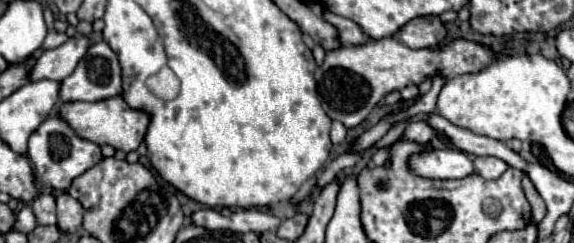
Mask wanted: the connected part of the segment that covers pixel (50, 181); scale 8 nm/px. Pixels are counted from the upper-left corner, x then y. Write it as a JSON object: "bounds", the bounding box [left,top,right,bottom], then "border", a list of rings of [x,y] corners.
{"bounds":[27,116,103,190],"border":[[[49,116],[29,138],[29,152],[27,152],[33,168],[35,168],[35,176],[37,180],[41,180],[43,184],[47,182],[47,186],[55,188],[55,190],[67,190],[71,186],[71,182],[81,176],[83,172],[87,172],[89,168],[93,168],[103,156],[101,156],[101,148],[89,140],[79,138],[61,118],[57,116]]]}

